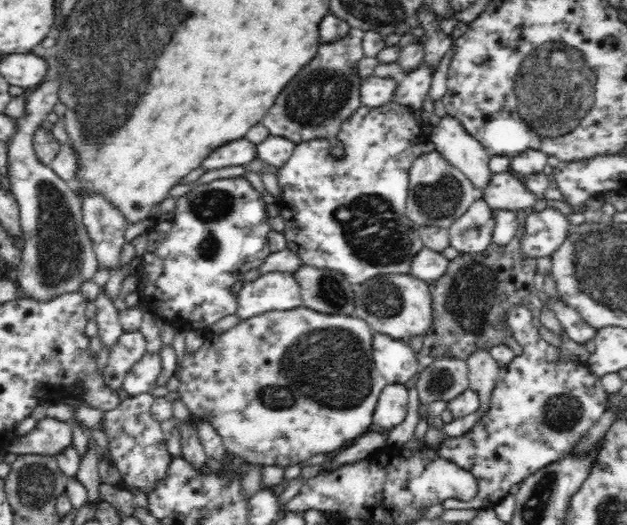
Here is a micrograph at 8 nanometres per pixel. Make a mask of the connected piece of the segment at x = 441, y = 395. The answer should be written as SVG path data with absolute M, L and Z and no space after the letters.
M434 358L430 366L421 368L420 378L414 387L420 397L420 405L457 398L469 388L467 361L459 358Z

